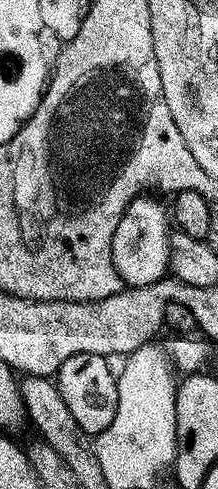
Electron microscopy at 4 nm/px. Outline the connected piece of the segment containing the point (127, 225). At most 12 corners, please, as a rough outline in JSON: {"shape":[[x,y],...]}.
{"shape":[[140,194],[113,234],[124,285],[145,290],[171,266],[173,224]]}

